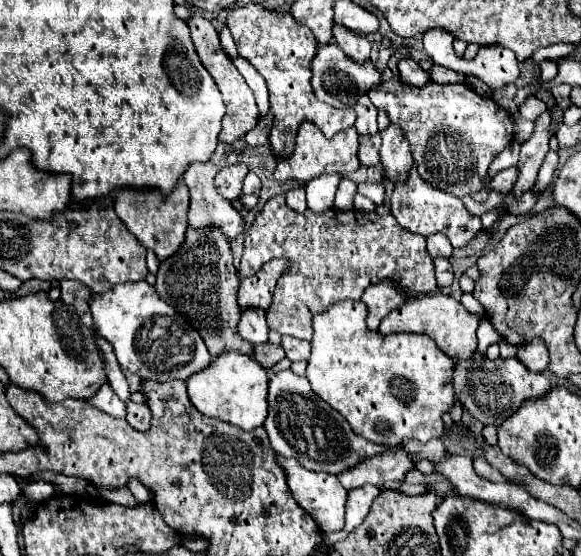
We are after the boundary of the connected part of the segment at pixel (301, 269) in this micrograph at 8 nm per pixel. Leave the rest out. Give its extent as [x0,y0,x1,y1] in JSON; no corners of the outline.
[238,194,436,340]

